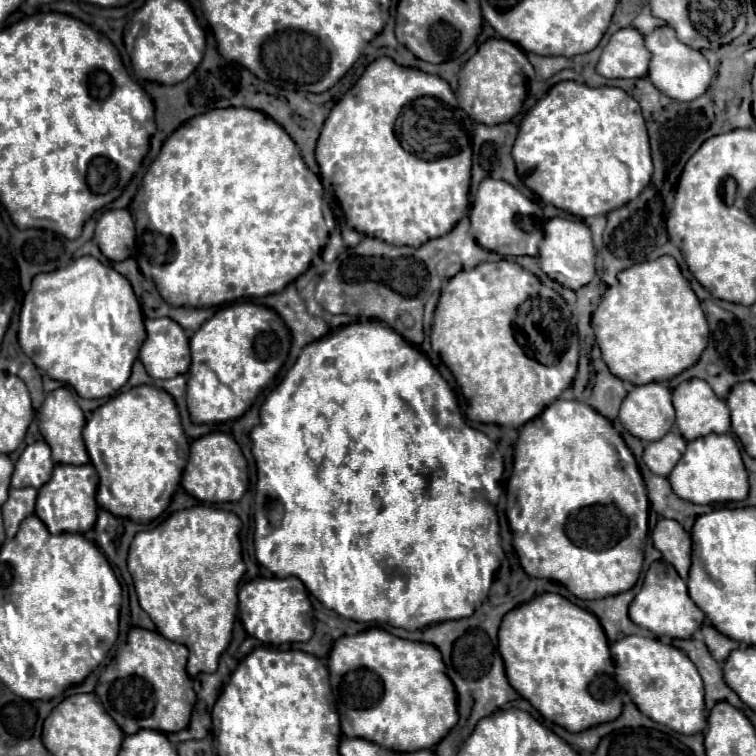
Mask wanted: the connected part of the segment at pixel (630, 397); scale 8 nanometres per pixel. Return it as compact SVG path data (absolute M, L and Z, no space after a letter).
M666 383L634 387L620 405L620 423L642 441L658 441L674 429L672 395Z

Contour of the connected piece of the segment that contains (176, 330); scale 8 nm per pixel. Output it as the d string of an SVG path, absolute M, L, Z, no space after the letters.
M146 319L146 341L140 349L140 361L150 377L170 379L184 375L190 367L188 337L172 319Z

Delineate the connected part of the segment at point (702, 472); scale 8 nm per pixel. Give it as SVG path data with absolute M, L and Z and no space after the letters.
M710 433L706 437L690 441L684 457L668 475L668 481L678 497L684 497L686 501L698 505L742 501L748 495L748 471L742 463L740 449L730 435Z

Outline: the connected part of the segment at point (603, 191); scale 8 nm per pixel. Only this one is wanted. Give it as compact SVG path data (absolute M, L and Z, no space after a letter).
M576 81L554 85L522 119L512 157L528 189L544 203L582 219L626 205L652 177L652 155L640 105L618 87L588 87Z

